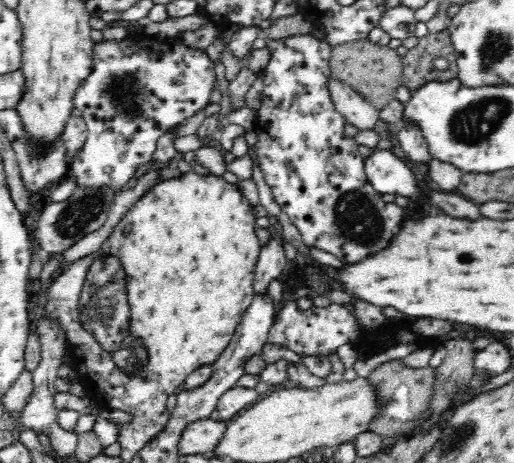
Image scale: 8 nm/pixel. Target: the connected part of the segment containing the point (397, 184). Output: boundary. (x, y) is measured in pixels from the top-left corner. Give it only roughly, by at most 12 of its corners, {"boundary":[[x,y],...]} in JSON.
{"boundary":[[392,152],[364,159],[368,183],[379,195],[420,196],[413,169]]}

